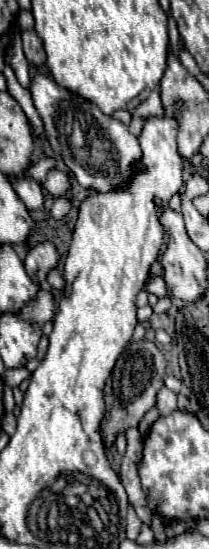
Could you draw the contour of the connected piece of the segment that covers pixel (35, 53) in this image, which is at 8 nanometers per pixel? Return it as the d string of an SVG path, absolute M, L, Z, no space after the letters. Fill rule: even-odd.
M23 30L21 32L21 38L23 38L23 52L25 52L25 58L35 66L35 68L41 68L45 64L45 50L43 50L43 44L39 40L39 36L33 32L33 30Z

